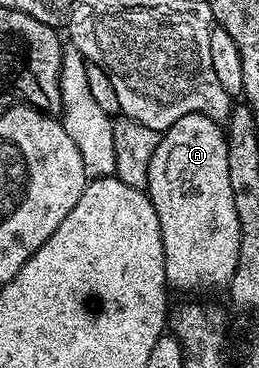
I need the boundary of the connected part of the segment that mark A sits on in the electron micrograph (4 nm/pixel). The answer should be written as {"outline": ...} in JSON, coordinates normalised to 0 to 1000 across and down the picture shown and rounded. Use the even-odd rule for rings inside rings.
{"outline":[[[710,313],[633,356],[583,427],[568,527],[614,590],[637,690],[637,766],[672,793],[880,783],[907,720],[923,720],[931,614],[923,579],[907,579],[907,535],[892,524],[892,470],[876,465],[880,402],[884,380],[857,337],[795,313]]]}

